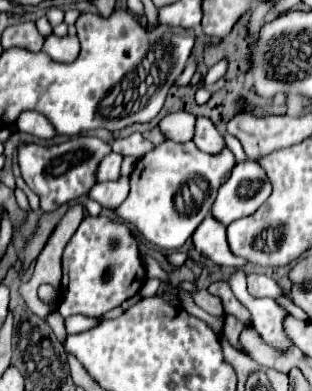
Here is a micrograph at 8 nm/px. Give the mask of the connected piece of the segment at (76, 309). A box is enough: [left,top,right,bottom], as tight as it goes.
[57,216,147,318]

